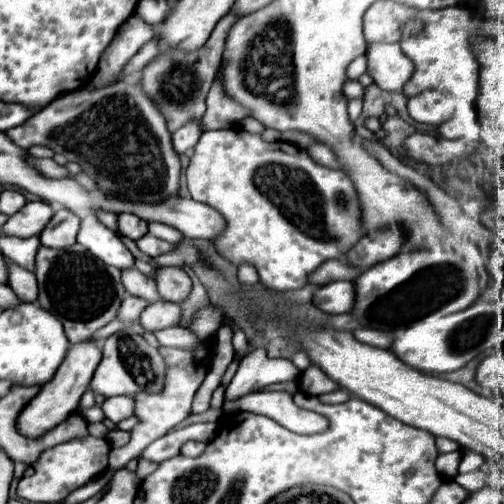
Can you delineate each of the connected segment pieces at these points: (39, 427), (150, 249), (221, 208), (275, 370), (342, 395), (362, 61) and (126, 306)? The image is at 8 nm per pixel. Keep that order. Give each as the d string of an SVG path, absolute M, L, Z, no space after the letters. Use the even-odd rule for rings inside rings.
M90 338L90 340L78 342L76 346L70 346L68 354L66 354L64 362L60 364L58 372L54 374L54 378L48 384L44 384L42 390L38 392L38 396L34 396L30 400L28 408L22 410L22 414L18 418L20 434L24 434L28 438L38 438L40 434L44 434L50 428L54 428L56 424L60 424L68 414L72 414L78 408L80 396L86 392L98 364L100 364L100 342L92 342L92 338Z
M150 234L142 236L136 244L138 244L138 248L140 248L144 254L148 254L148 256L152 256L152 258L156 258L156 256L172 250L172 244L160 240L160 238L154 238L154 236L150 236Z
M228 128L228 130L208 130L208 132L202 134L202 138L198 140L198 144L194 148L194 156L190 158L190 164L186 168L186 180L188 180L190 196L196 202L204 202L204 204L216 208L226 218L226 230L224 230L224 234L220 234L216 238L218 252L224 258L228 258L230 262L234 262L234 264L240 264L240 262L254 264L256 270L258 270L260 280L268 288L282 290L282 292L290 292L290 290L298 290L298 288L306 286L306 276L312 270L316 270L324 260L342 258L342 254L346 250L350 250L352 244L358 242L358 238L360 238L360 204L356 200L356 190L354 190L352 182L348 180L348 176L342 174L340 170L332 170L332 168L326 168L326 166L316 164L302 148L298 148L294 144L288 144L288 142L270 142L268 144L258 134L250 134L246 130L232 130L232 128Z
M262 348L250 352L240 360L238 372L226 388L226 398L236 398L256 392L274 382L296 380L300 370L288 358L268 358Z
M336 390L336 392L322 394L322 396L318 396L318 398L320 398L320 402L324 402L324 404L342 404L342 402L346 402L346 400L350 398L350 394L348 394L346 390Z
M358 56L356 60L352 60L346 72L348 72L348 78L352 78L352 80L362 76L366 72L366 56Z
M126 296L124 302L122 302L122 306L120 306L120 310L118 310L118 318L126 320L126 322L138 322L138 318L144 312L146 306L148 304L144 300L134 298L134 296Z

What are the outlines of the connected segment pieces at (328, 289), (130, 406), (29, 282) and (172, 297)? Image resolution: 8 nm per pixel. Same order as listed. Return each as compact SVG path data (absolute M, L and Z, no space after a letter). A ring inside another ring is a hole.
M336 280L324 284L312 296L312 304L326 314L350 312L352 302L354 302L354 284L348 280Z
M114 396L114 398L108 398L102 406L106 418L110 418L114 424L134 416L134 398L130 396Z
M8 262L10 268L10 278L8 278L8 286L16 292L16 296L22 302L36 302L38 298L38 282L36 276L28 270L22 270L20 266Z
M162 268L156 272L156 286L166 302L182 304L192 292L192 280L182 268Z

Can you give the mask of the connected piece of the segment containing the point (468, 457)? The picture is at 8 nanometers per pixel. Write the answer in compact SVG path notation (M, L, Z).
M466 450L458 470L460 472L472 472L472 470L478 470L482 464L484 464L484 456L482 454L472 454L472 450Z

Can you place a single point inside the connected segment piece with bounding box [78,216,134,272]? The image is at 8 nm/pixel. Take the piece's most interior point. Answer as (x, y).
(106, 245)

